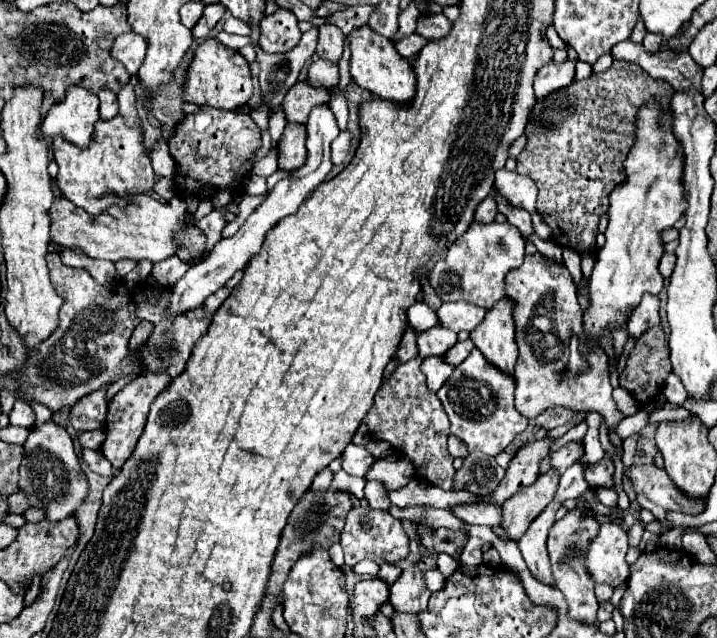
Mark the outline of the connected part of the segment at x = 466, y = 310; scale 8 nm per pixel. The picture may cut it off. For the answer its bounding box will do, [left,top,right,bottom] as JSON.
[437,301,485,333]

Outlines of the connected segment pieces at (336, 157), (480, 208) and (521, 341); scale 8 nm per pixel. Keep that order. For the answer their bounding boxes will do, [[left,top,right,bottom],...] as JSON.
[[333,131,351,165],[475,197,497,223],[505,253,623,433]]

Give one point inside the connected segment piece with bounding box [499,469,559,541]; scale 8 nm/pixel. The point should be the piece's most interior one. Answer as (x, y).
(518, 513)

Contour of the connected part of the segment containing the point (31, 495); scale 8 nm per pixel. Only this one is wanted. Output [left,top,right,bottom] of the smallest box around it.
[19,419,89,521]

